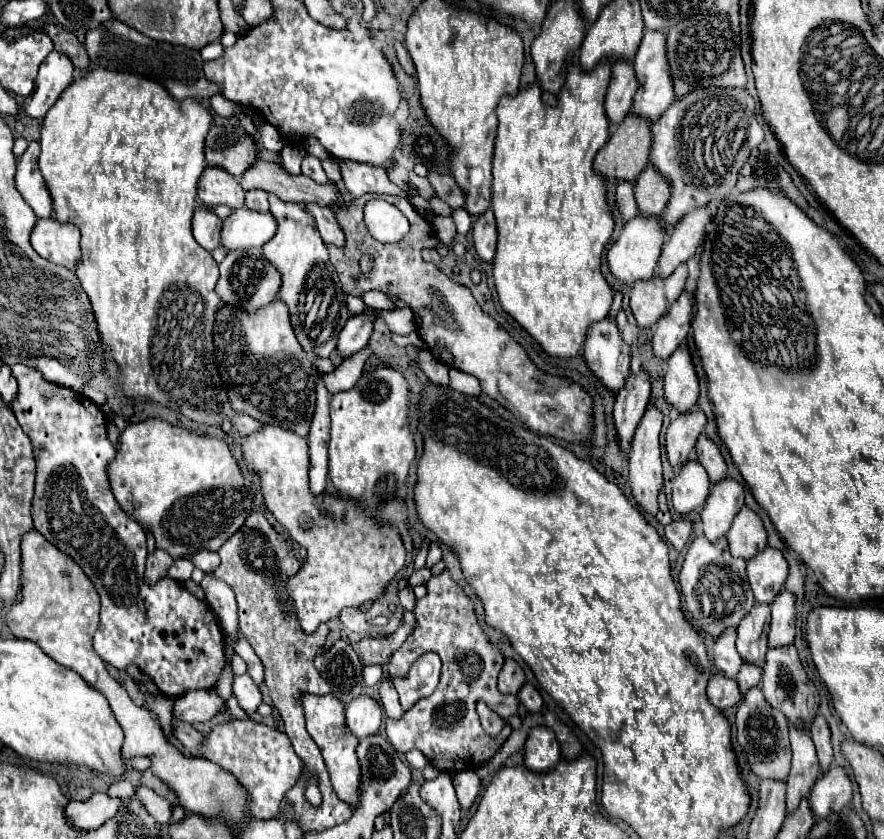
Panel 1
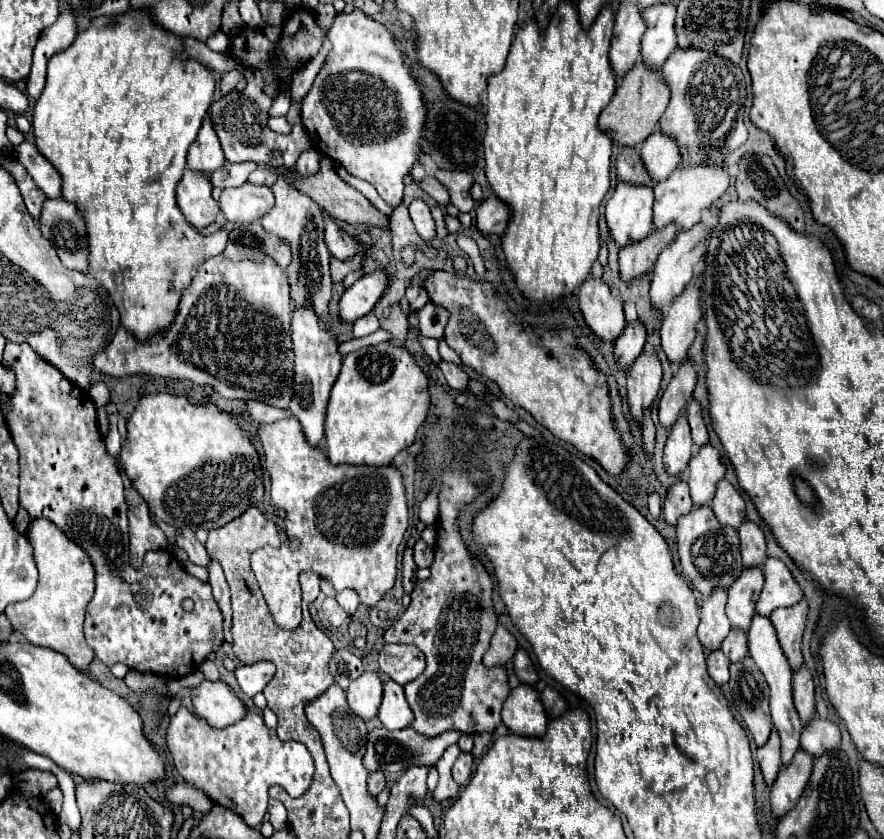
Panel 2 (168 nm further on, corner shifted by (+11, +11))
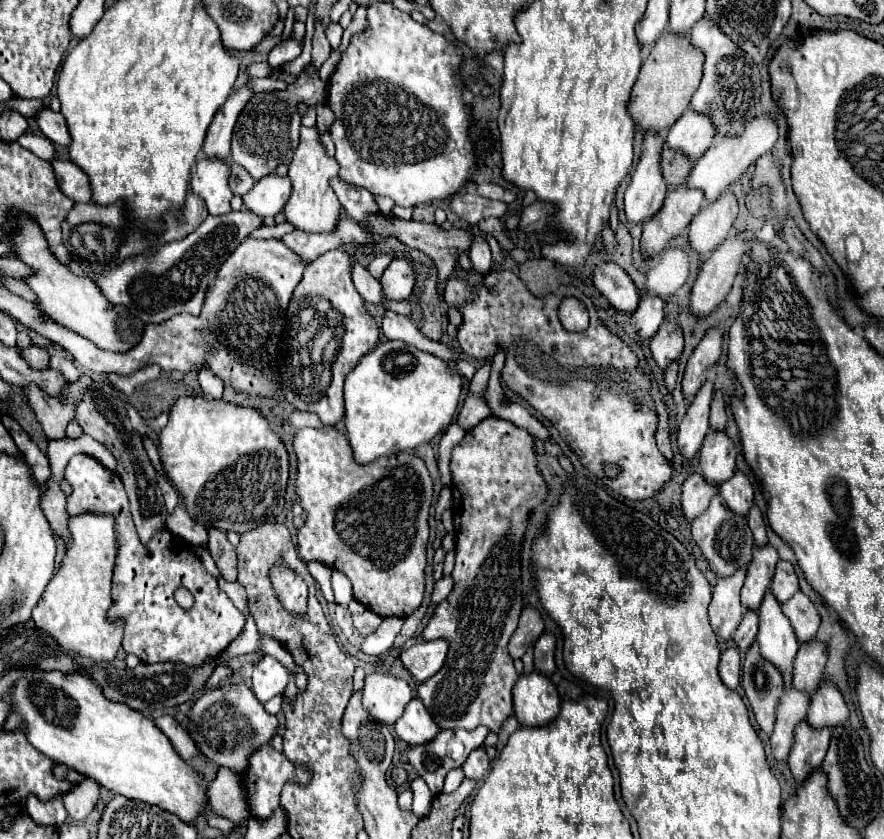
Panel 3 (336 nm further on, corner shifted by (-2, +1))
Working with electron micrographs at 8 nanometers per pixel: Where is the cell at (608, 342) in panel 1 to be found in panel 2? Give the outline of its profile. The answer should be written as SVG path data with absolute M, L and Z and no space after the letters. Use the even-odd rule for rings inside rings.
M587 277L579 287L579 305L589 329L603 341L615 341L623 333L623 303L611 293L605 279Z

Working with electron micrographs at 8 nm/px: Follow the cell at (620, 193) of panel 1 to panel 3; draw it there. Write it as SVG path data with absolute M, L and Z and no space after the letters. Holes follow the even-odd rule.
M666 147L662 149L660 169L662 169L662 177L666 185L682 185L690 173L690 165L692 161L688 161L688 157L684 157L682 153L666 149Z

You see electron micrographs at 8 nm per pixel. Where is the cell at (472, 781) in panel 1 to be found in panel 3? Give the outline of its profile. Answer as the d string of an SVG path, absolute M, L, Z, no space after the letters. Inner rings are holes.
M476 749L470 753L470 757L466 759L466 763L462 765L462 771L468 779L474 779L474 781L482 781L484 775L488 773L490 769L490 759L486 755L484 749Z

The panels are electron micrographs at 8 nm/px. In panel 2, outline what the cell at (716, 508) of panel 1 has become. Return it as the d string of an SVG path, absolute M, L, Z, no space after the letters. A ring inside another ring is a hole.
M707 443L707 447L699 447L691 461L689 461L689 489L691 489L691 499L695 501L695 505L703 505L703 503L711 503L713 495L715 495L715 485L719 479L725 477L725 465L719 459L719 451Z

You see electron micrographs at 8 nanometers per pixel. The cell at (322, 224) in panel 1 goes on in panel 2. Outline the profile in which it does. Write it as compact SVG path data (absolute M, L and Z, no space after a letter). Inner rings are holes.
M323 213L323 217L325 217L325 243L331 255L341 261L353 259L359 253L359 243L351 235L347 235L341 227L337 227L337 223L327 213Z

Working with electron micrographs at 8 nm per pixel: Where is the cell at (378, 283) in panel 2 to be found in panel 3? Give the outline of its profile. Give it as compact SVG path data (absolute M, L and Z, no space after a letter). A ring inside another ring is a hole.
M394 259L380 277L384 287L384 307L388 301L404 301L414 287L414 273L406 259Z

